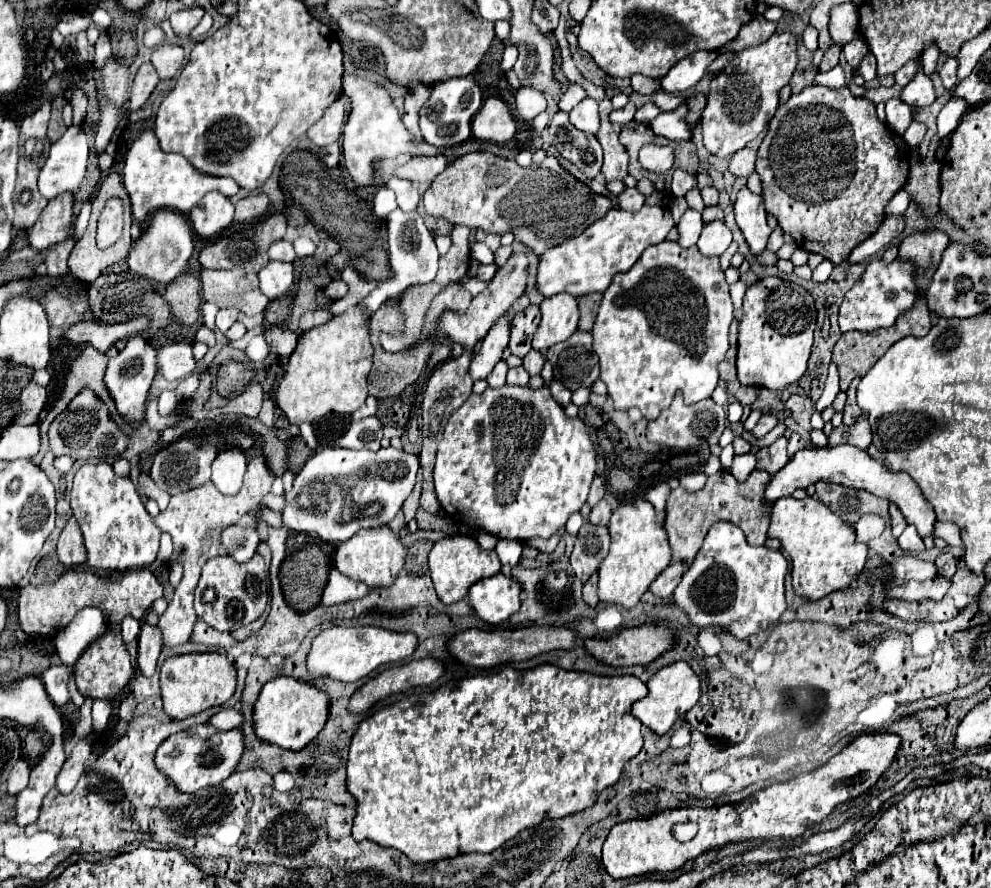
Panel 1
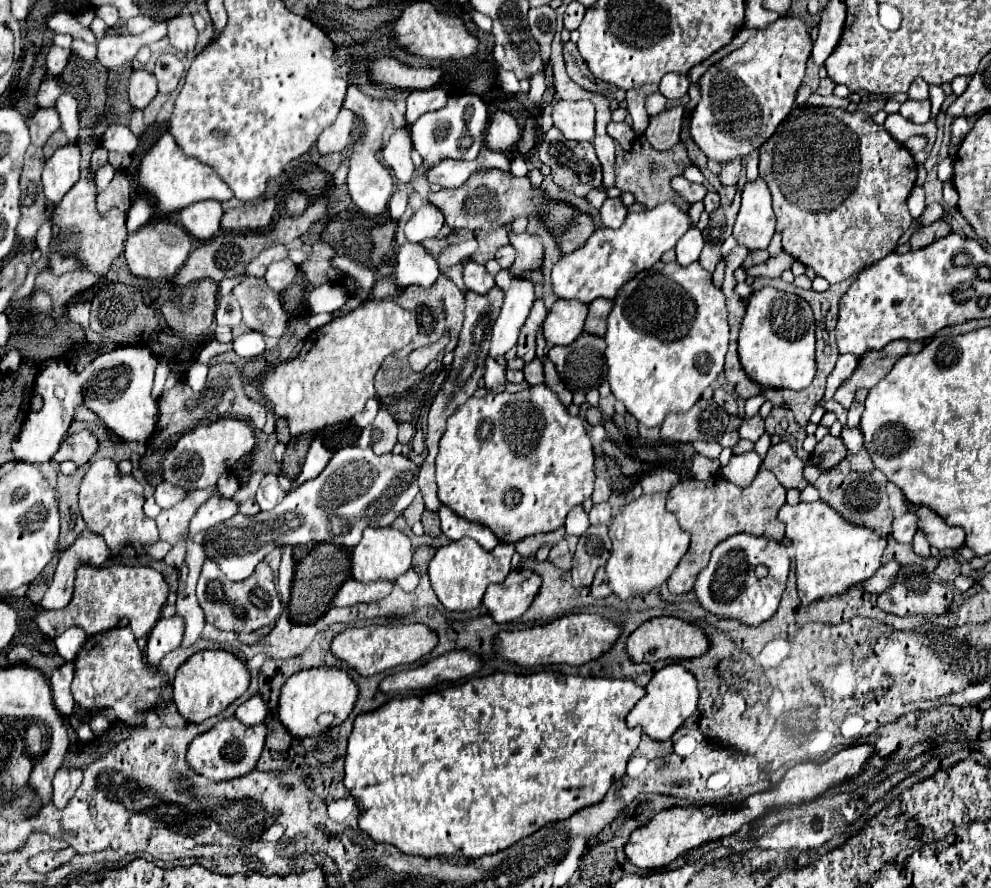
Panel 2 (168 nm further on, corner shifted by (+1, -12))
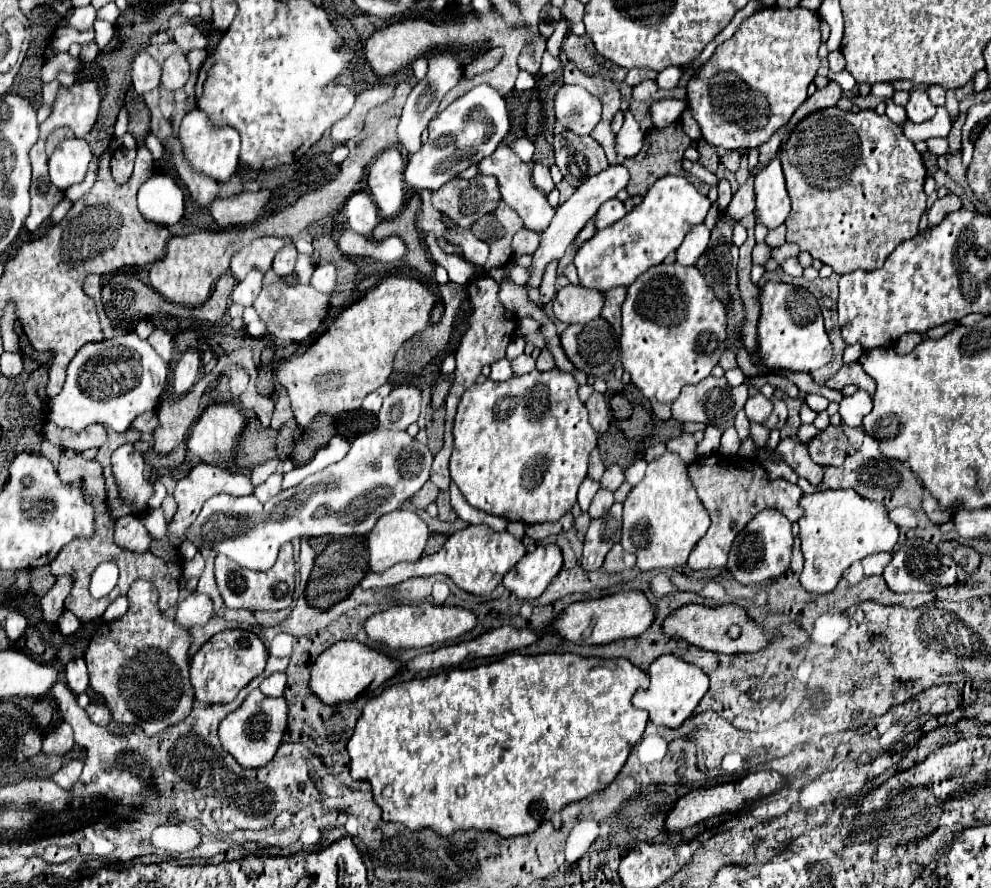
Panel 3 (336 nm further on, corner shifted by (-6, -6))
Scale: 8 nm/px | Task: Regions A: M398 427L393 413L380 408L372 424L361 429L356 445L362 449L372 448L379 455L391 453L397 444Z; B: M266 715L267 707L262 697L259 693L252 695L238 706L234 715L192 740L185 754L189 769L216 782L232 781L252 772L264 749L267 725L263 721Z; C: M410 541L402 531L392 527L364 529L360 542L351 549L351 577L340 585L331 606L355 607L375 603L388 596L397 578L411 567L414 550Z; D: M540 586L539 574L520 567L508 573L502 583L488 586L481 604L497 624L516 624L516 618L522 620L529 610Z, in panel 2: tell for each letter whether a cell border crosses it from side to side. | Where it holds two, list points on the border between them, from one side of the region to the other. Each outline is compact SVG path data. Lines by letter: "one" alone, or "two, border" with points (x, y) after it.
A: one
B: two, border (234, 715), (245, 724), (262, 723)
C: two, border (350, 577), (363, 582), (386, 580), (393, 583)
D: one

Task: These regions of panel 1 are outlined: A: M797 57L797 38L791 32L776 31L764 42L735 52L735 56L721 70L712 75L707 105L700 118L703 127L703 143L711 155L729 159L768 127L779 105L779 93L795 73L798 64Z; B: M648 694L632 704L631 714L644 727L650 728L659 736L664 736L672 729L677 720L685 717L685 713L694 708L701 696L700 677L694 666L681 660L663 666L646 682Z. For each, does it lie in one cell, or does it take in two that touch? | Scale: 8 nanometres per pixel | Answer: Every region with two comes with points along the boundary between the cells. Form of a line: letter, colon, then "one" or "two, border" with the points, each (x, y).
A: one
B: one

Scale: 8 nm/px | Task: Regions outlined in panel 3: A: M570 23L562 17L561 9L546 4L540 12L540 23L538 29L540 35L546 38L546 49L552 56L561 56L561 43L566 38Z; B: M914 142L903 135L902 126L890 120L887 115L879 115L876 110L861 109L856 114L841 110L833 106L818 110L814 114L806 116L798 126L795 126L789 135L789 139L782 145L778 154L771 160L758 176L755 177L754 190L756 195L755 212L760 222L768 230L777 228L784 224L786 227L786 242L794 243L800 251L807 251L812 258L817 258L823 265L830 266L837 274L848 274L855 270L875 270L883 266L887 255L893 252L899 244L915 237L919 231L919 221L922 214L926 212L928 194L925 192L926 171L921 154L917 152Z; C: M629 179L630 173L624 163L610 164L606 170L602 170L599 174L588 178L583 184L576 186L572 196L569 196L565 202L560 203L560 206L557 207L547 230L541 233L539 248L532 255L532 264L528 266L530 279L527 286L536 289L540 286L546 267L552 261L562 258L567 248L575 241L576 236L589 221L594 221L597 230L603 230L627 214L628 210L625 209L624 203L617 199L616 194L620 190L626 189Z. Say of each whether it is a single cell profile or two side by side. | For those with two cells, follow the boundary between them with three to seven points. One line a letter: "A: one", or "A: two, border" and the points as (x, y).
A: two, border (562, 17), (554, 27), (551, 35), (546, 39)
B: two, border (776, 154), (780, 159), (786, 192), (791, 204), (784, 223)
C: two, border (616, 197), (605, 201), (598, 208), (593, 219)

